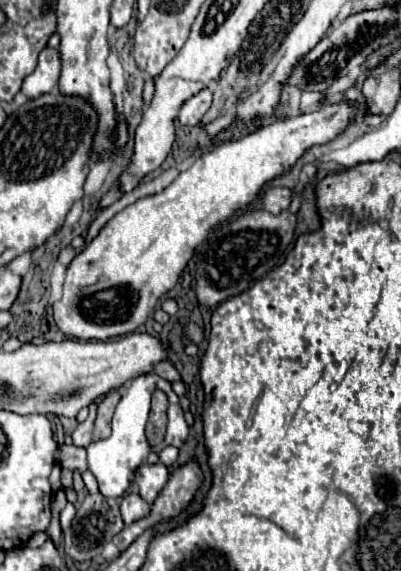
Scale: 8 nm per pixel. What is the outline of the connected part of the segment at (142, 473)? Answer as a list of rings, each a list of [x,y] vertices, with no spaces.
[[[144,463],[136,469],[134,475],[134,483],[140,489],[140,497],[148,503],[152,503],[156,499],[156,495],[162,491],[162,487],[168,481],[168,469],[164,463]]]

